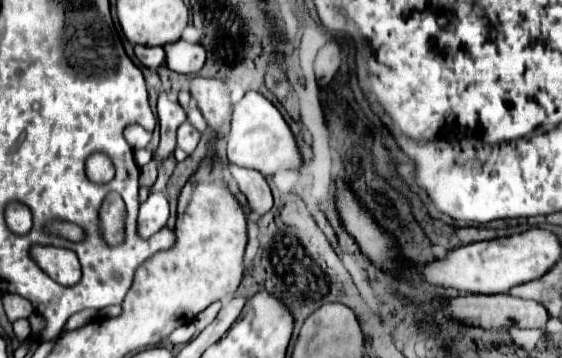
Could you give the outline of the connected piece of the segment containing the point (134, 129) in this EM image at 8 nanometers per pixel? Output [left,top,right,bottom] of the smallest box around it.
[124,125,152,149]

